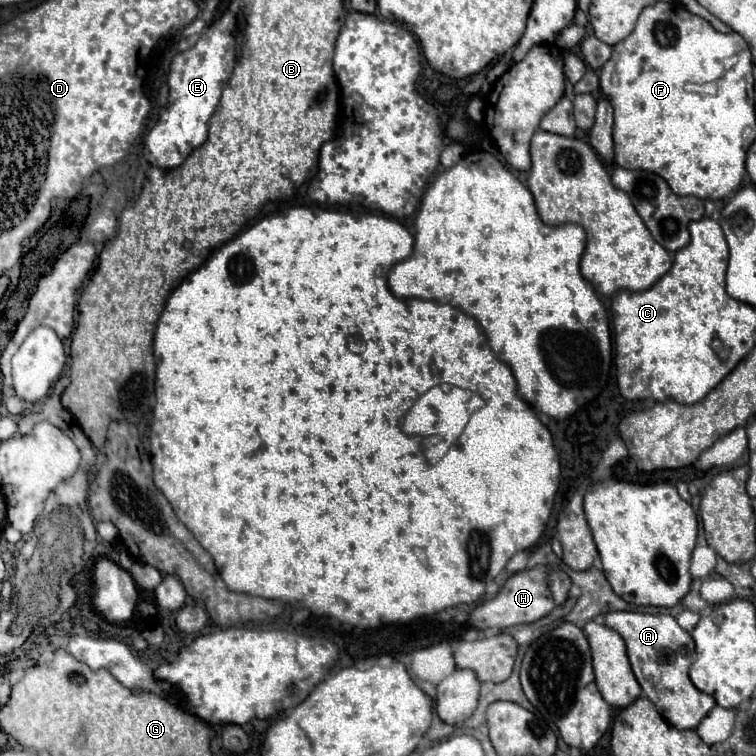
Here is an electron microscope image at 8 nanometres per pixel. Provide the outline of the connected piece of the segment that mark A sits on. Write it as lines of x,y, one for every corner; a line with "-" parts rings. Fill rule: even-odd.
610,611
604,615
604,625
624,637
632,671
634,671
644,695
656,705
656,709
662,713
662,717
680,731
696,729
698,723
716,705
716,701
710,695
698,691
688,677
688,667
696,659
692,635
688,631
684,631
672,615
648,615
648,613
638,613
638,611
-
650,659
652,659
652,663
658,665
660,679
648,679
644,675
642,667

